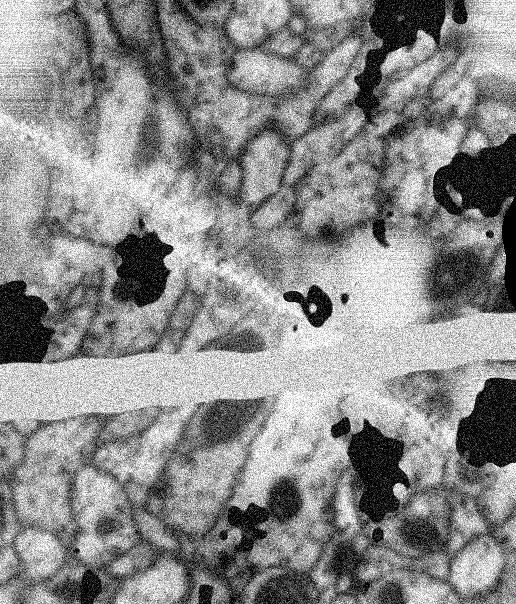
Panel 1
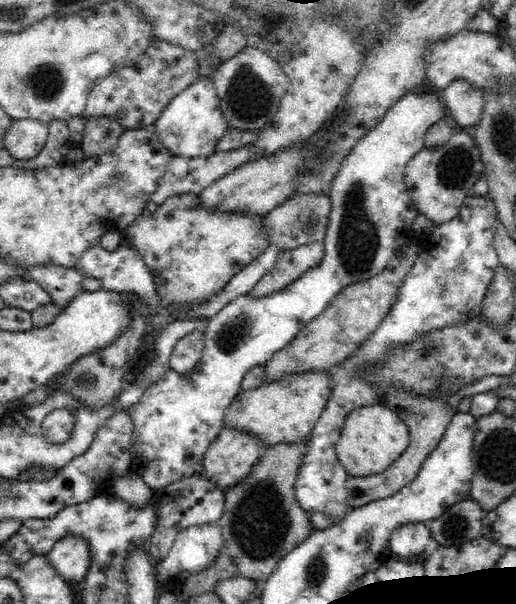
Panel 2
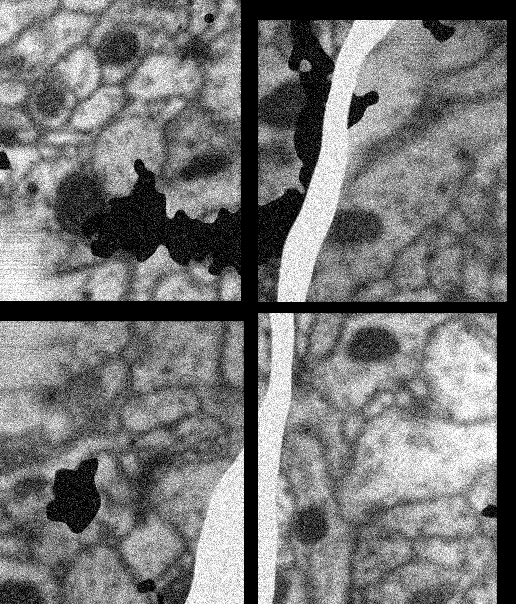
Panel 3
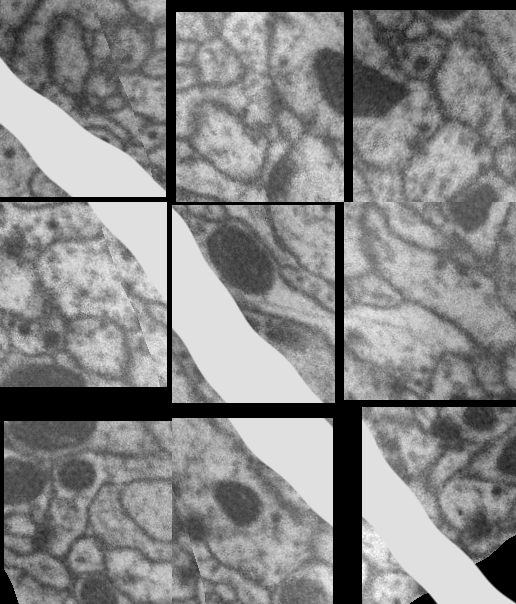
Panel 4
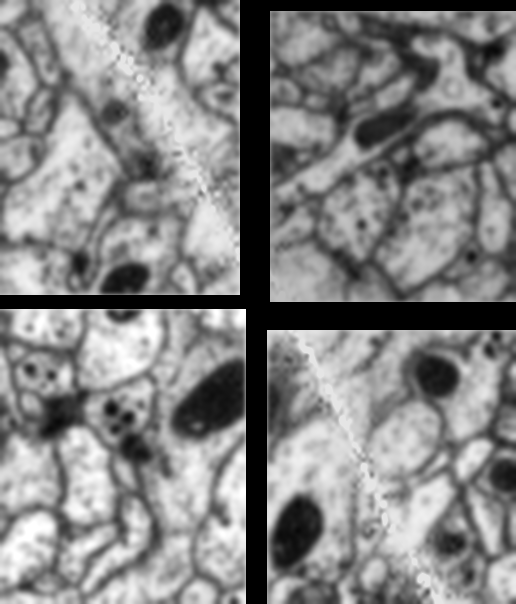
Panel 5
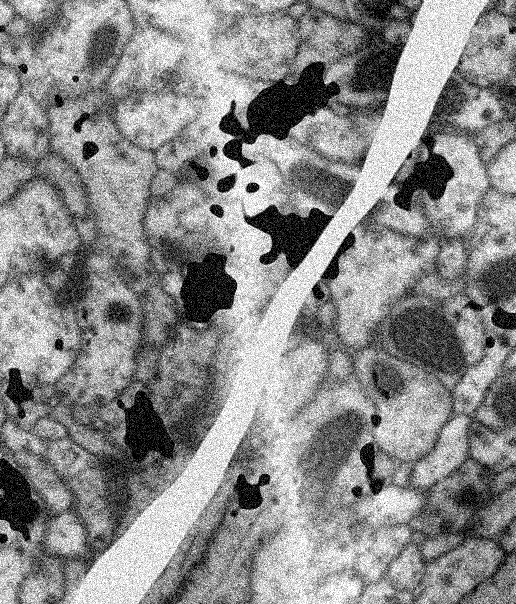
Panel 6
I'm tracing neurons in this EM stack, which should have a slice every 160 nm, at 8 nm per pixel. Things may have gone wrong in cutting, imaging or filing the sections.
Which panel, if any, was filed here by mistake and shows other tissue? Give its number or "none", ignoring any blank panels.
none

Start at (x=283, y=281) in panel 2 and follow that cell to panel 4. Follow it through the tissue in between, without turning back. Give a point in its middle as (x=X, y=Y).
(x=324, y=292)

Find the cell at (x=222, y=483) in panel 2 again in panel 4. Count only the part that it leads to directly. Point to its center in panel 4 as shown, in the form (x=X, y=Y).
(x=98, y=345)

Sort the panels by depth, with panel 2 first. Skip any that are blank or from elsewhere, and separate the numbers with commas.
2, 4, 1, 5, 3, 6

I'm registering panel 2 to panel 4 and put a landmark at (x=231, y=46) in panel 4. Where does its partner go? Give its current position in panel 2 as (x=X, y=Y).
(x=27, y=284)

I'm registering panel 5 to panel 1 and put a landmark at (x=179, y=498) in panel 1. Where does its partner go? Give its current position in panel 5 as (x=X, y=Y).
(x=184, y=472)

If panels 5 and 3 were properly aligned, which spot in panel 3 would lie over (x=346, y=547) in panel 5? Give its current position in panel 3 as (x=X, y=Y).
(x=217, y=49)

